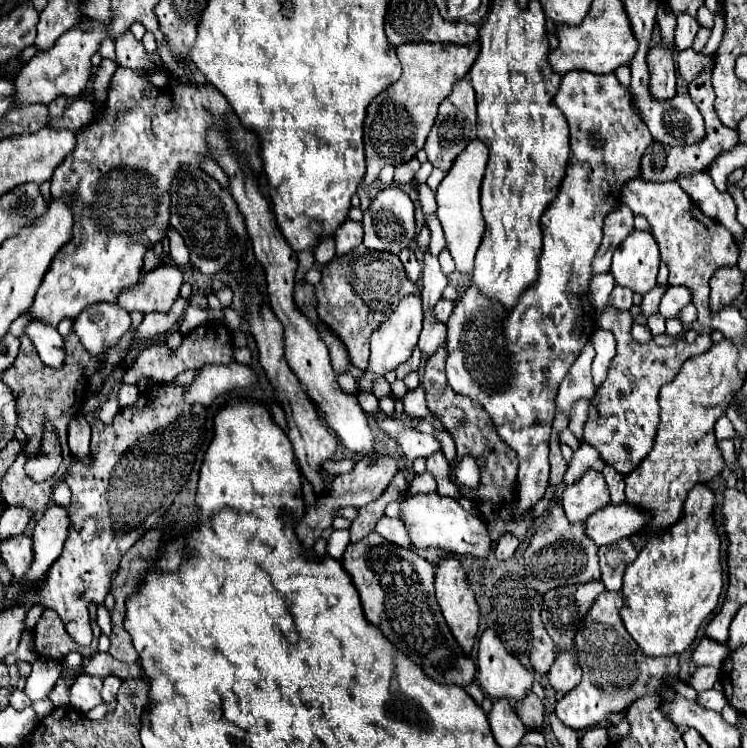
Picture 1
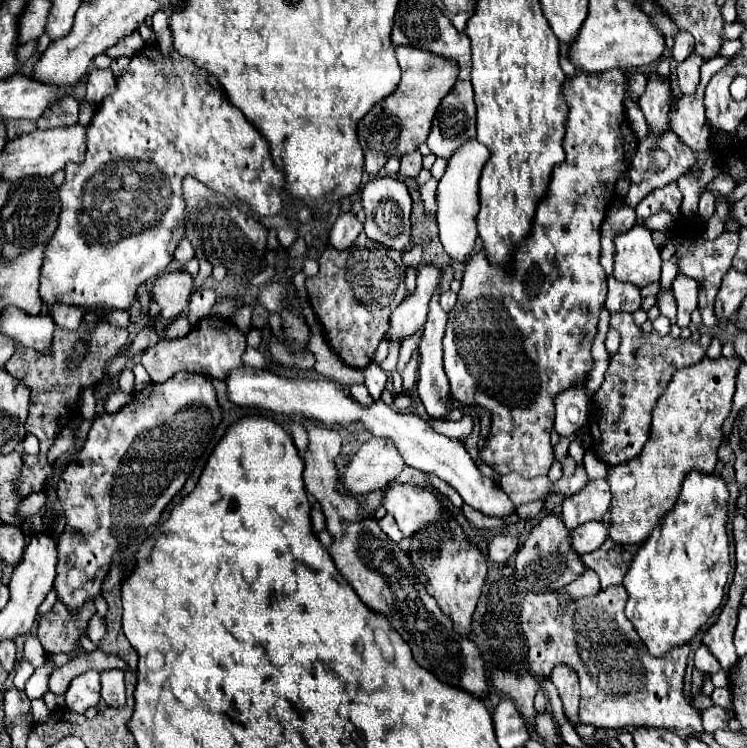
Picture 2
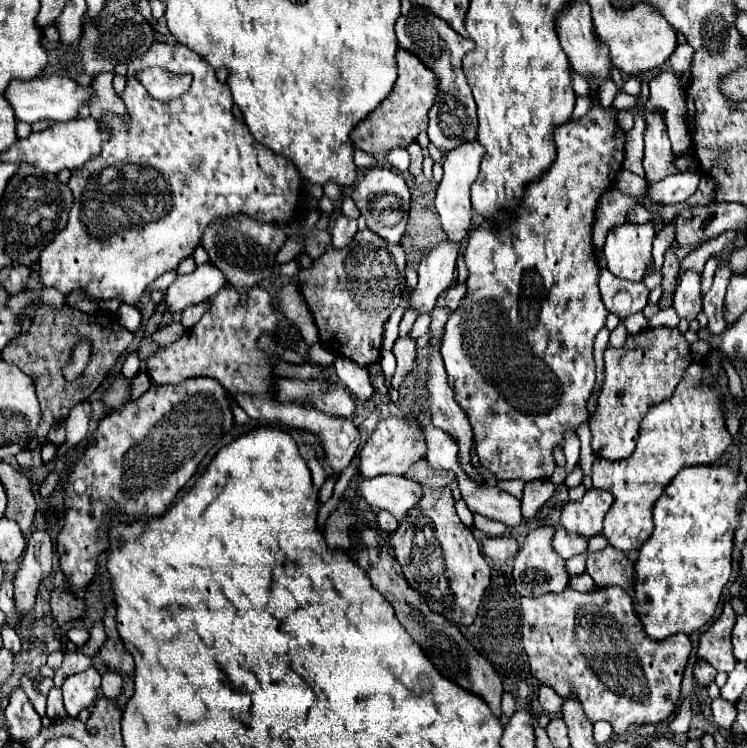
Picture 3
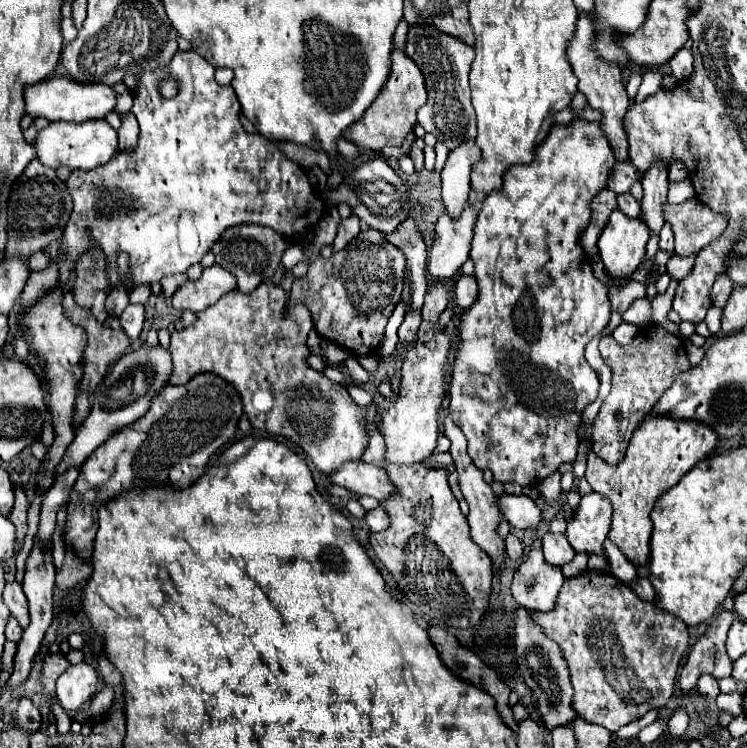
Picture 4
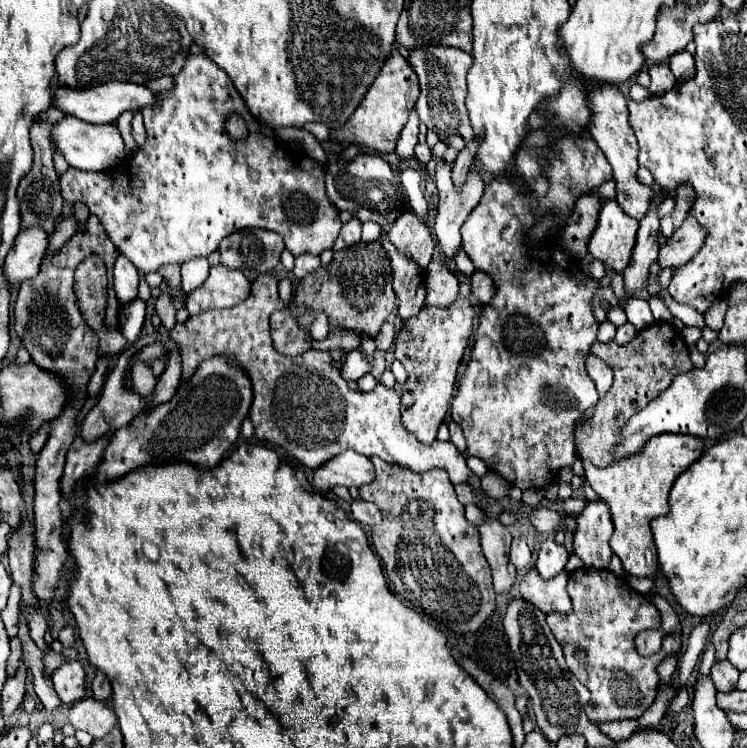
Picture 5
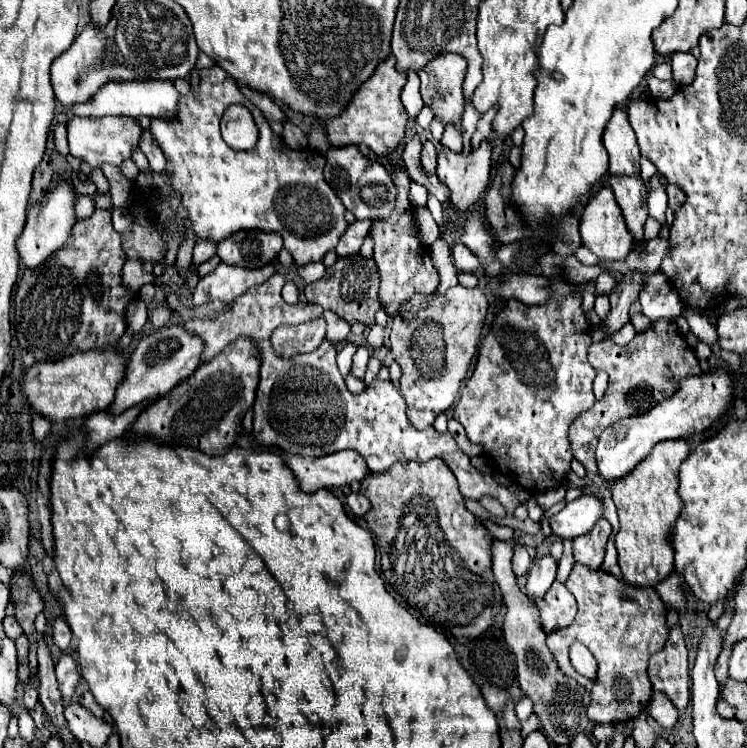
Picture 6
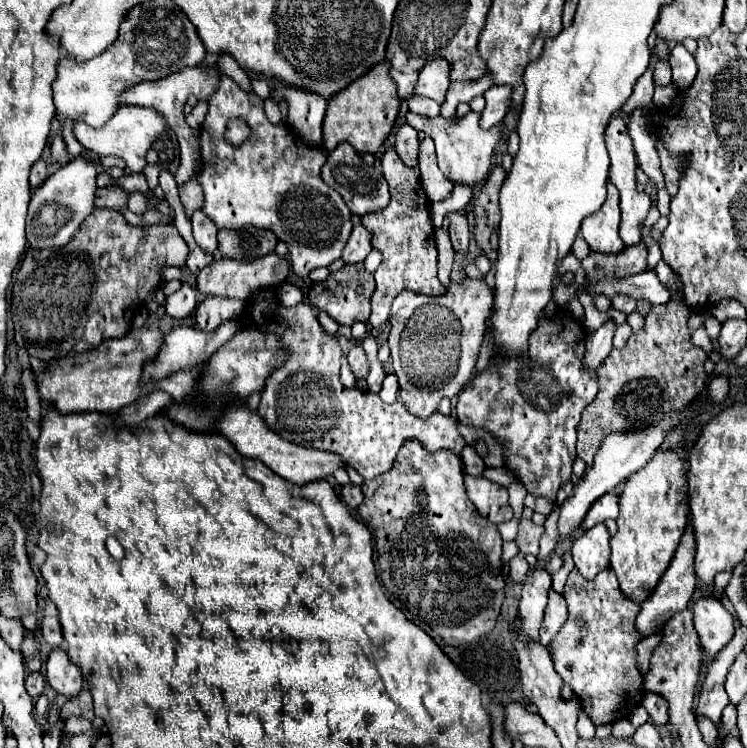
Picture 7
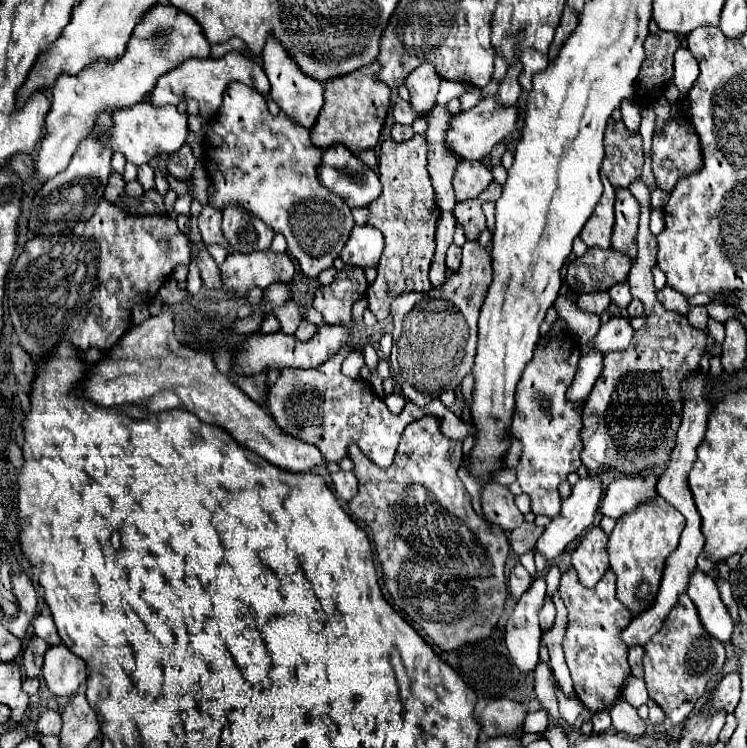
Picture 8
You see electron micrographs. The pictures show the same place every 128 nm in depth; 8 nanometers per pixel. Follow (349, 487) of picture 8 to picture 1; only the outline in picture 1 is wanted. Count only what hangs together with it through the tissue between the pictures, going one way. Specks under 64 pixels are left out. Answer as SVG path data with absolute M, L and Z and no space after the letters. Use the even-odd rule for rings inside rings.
M384 516L384 518L380 518L380 524L376 526L376 532L384 538L384 540L388 540L388 542L392 542L392 544L396 544L396 546L402 546L402 548L410 548L410 536L408 536L408 532L406 532L406 528L404 528L404 522L400 520L400 518L388 518L388 516Z

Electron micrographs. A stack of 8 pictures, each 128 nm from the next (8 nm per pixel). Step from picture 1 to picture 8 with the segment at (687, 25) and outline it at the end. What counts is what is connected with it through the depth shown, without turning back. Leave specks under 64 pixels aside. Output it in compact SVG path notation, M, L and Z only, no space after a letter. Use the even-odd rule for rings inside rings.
M678 48L674 54L674 76L672 82L676 84L676 88L686 94L688 88L692 88L692 84L698 78L698 62L696 58L690 54L688 48Z

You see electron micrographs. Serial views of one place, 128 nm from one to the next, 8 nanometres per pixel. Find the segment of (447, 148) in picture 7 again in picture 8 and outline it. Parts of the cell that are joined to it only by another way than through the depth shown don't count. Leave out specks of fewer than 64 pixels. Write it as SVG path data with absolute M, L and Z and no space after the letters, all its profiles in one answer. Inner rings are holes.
M494 96L480 100L472 110L458 112L450 116L450 126L446 130L446 146L460 160L482 160L490 154L490 150L512 130L516 130L518 108L496 108ZM398 98L396 100L396 104L394 104L394 120L398 122L398 124L406 124L406 126L410 126L410 124L414 124L414 120L416 118L422 118L422 116L428 116L428 112L416 112L414 108L410 108L410 104L408 102L404 102L402 98Z

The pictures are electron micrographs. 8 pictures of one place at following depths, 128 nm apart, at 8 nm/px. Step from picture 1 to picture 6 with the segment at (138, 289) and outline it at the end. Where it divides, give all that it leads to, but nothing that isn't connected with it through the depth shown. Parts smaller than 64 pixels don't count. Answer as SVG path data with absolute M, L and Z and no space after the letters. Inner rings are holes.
M218 264L218 268L206 276L202 276L194 288L192 294L192 304L194 306L204 306L210 300L220 300L220 302L232 302L238 296L242 296L250 286L256 286L264 282L270 274L274 274L276 268L268 264L268 268L258 268L258 270L246 270L246 268L236 268L228 264Z

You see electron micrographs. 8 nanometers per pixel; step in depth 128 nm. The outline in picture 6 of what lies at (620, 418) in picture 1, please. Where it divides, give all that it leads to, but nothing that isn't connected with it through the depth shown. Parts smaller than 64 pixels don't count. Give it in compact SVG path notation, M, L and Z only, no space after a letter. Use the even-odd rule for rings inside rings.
M654 320L646 332L634 336L630 346L618 346L610 338L592 344L588 352L588 360L596 370L604 370L610 376L610 384L604 398L596 402L590 410L582 412L570 426L572 454L578 462L582 462L582 466L588 472L596 470L594 450L600 432L604 432L610 424L614 424L624 416L646 412L660 400L672 396L672 390L678 388L680 378L702 372L694 350L686 344L682 334L678 332L676 320Z

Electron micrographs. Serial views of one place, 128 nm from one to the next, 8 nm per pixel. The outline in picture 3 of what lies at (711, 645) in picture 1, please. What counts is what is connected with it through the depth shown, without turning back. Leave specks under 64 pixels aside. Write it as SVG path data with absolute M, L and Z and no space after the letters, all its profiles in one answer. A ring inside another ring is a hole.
M700 660L700 662L696 662L696 666L694 666L694 676L696 676L696 680L698 680L700 686L706 686L708 682L714 680L716 670L714 670L706 660Z

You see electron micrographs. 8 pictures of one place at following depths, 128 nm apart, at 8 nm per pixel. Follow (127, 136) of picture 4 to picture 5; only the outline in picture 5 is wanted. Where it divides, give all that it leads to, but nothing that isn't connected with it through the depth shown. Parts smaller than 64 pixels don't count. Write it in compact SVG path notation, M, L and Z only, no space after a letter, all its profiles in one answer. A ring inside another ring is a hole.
M134 112L134 120L132 120L132 138L136 140L136 144L144 144L144 124L142 124L140 112Z

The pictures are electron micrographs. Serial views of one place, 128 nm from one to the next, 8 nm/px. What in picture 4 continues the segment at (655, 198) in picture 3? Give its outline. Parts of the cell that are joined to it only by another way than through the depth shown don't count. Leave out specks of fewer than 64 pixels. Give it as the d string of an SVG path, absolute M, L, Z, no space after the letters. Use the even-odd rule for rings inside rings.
M692 180L690 182L670 182L668 184L668 200L672 200L672 204L676 202L684 202L684 200L690 200L694 198L696 192L694 192L694 184Z

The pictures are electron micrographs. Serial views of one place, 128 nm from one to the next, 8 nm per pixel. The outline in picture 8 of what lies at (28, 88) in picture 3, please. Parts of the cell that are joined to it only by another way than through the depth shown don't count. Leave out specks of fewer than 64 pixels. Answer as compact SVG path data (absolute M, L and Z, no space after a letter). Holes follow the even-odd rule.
M230 52L218 60L214 58L196 58L196 60L186 60L184 64L180 64L178 68L174 68L172 72L160 76L160 80L156 82L156 86L150 92L150 104L154 102L182 102L188 98L194 98L198 102L206 102L210 96L210 88L214 86L214 102L222 102L222 92L226 88L226 84L230 84L232 80L244 82L248 86L252 86L254 90L258 90L260 94L268 94L270 92L270 82L262 70L262 66L250 58L248 54L240 54L240 52Z

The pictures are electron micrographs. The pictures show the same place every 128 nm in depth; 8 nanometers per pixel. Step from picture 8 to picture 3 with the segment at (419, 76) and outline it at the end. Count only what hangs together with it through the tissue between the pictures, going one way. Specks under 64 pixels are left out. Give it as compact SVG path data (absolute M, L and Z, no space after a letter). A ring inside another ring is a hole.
M412 6L406 16L400 16L396 22L396 38L398 46L420 56L434 74L438 76L438 96L434 106L430 108L430 126L428 126L428 138L438 150L454 150L458 144L476 140L478 130L478 118L476 118L476 104L472 98L472 90L466 82L466 76L462 72L462 58L466 52L474 48L474 42L470 38L458 36L444 20L434 16L424 6Z

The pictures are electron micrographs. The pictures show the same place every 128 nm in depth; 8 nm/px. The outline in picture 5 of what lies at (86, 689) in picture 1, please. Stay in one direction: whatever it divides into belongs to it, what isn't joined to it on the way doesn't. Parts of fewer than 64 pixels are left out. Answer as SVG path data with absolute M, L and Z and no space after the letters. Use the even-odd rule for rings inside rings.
M68 660L66 664L62 664L54 672L52 682L62 704L72 706L86 696L86 672L78 660Z

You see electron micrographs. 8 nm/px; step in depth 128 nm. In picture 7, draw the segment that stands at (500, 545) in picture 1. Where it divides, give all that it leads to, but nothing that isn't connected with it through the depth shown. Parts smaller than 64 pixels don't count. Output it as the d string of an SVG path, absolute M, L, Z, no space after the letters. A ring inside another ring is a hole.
M516 554L516 556L510 560L510 578L512 578L514 582L522 582L526 574L528 574L528 562L526 562L524 554Z

